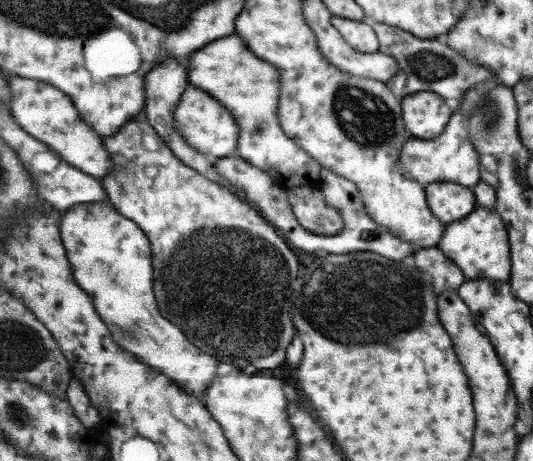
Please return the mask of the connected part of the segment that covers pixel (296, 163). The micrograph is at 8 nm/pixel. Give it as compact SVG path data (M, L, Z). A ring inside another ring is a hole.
M229 35L195 51L189 59L191 85L205 89L234 114L240 127L237 156L266 171L277 184L287 189L316 186L321 179L321 162L291 139L279 119L281 72L269 61L249 51L239 35Z

